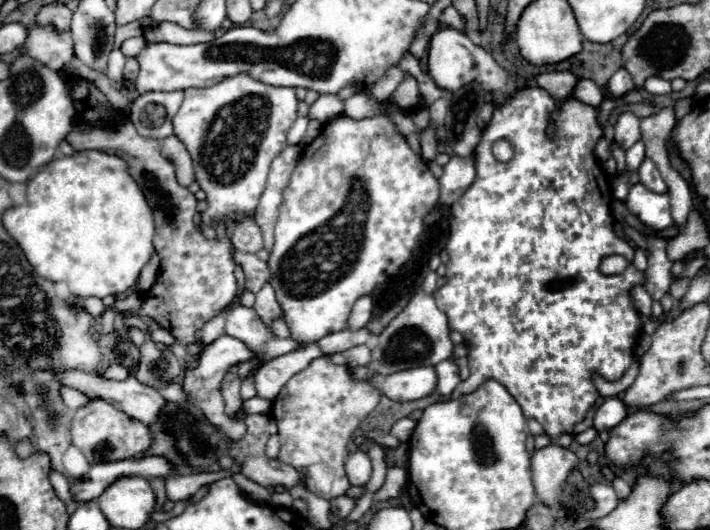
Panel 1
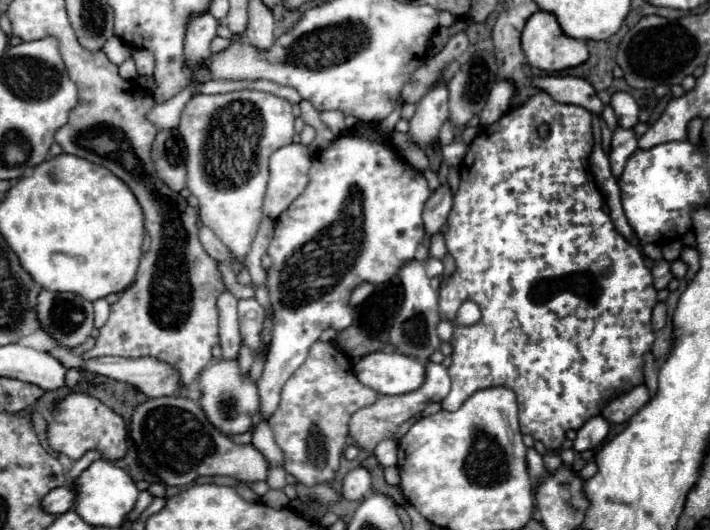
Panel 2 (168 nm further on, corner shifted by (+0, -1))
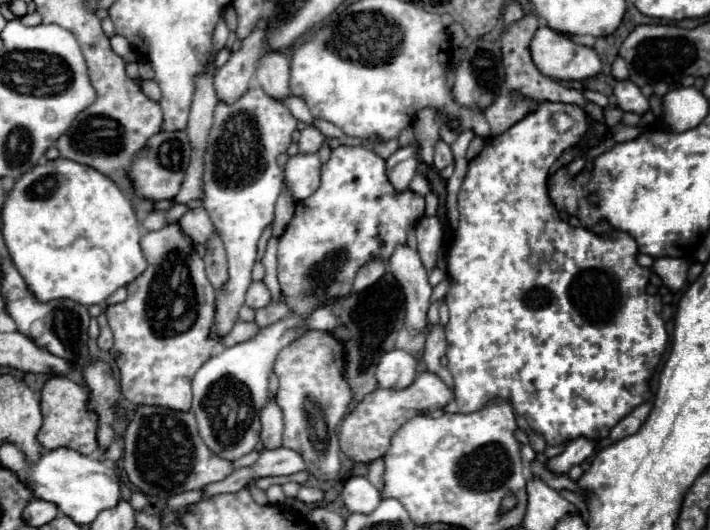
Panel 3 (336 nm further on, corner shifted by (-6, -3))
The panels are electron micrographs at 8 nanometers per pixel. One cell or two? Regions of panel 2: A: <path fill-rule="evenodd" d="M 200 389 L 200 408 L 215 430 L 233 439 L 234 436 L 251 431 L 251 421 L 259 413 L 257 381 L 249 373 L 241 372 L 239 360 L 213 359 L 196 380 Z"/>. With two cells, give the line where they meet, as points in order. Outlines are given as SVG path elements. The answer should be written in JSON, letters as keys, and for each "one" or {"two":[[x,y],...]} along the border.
{"A":"one"}

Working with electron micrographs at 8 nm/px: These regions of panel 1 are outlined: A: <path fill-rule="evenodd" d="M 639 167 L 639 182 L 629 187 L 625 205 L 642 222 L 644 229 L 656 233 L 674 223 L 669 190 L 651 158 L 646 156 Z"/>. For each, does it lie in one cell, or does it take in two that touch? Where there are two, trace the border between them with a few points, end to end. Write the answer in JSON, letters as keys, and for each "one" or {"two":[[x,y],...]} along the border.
{"A":{"two":[[639,182],[654,192],[668,194]]}}

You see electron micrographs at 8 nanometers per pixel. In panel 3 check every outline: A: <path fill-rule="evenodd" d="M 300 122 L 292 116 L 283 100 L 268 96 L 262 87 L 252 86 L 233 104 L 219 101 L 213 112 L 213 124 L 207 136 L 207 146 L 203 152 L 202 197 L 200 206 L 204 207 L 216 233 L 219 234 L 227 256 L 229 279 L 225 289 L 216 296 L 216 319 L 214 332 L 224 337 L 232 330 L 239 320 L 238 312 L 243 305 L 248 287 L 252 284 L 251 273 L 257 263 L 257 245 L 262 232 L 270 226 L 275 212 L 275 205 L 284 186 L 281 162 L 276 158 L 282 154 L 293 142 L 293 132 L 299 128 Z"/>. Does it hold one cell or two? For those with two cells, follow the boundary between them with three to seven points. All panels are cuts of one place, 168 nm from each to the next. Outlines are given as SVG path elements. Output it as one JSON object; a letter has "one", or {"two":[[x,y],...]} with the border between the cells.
{"A":"one"}

